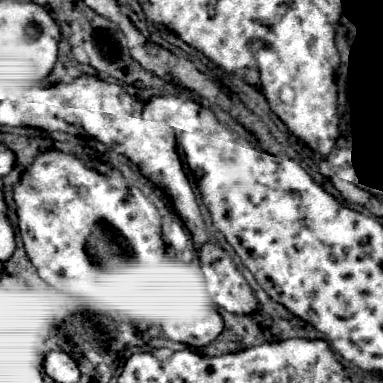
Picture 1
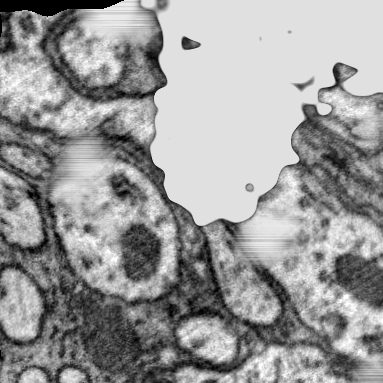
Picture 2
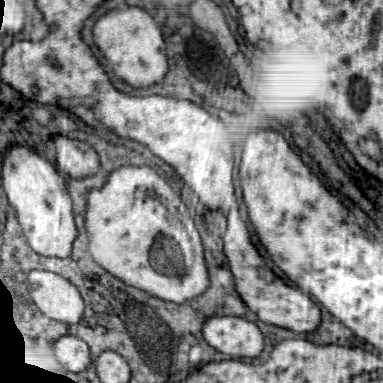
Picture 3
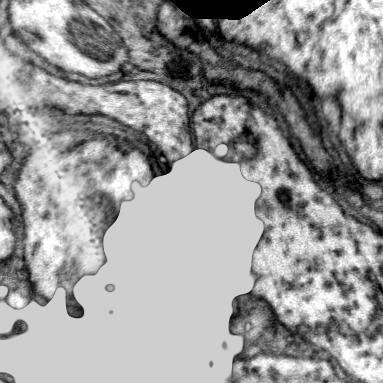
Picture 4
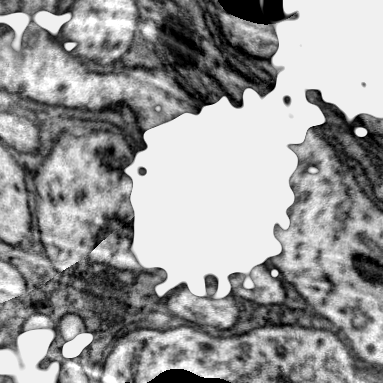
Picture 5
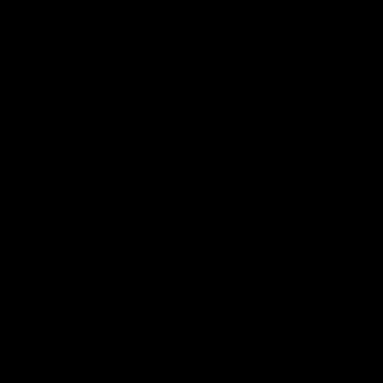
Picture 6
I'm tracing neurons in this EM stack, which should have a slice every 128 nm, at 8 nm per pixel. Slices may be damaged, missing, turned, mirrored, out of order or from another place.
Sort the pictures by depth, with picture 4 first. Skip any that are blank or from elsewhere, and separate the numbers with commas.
4, 1, 5, 2, 3

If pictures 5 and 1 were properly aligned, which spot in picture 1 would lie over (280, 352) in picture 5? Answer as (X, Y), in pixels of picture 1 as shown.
(272, 372)

